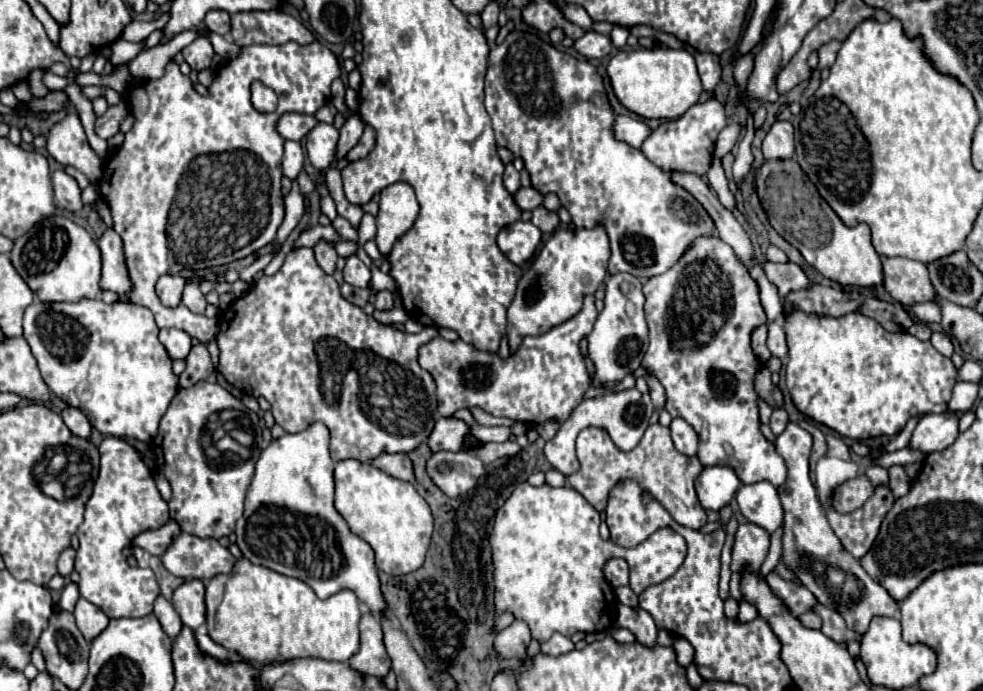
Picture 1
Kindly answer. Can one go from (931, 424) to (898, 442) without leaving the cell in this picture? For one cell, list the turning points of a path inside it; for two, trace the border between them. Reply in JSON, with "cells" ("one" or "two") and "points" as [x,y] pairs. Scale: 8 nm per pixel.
{"cells":"two","points":[[906,447],[909,444],[911,435],[913,435],[915,427],[919,424],[919,421],[922,419],[922,416]]}

